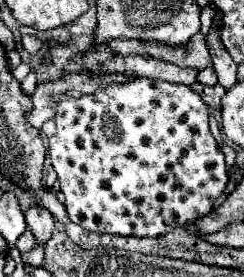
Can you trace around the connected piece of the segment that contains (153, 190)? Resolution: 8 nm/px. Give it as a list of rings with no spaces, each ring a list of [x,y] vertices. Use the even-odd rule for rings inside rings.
[[[133,78],[127,82],[113,82],[93,94],[83,94],[81,98],[65,98],[57,106],[55,114],[57,122],[57,132],[55,136],[49,138],[49,158],[51,164],[57,172],[57,180],[61,186],[61,192],[65,194],[65,208],[71,218],[71,222],[79,224],[81,228],[89,232],[99,232],[99,234],[119,234],[119,236],[163,236],[177,226],[185,226],[195,222],[201,216],[207,216],[215,200],[223,194],[225,184],[227,184],[227,166],[225,158],[219,152],[217,142],[213,140],[209,132],[209,106],[201,100],[201,96],[185,84],[175,84],[175,82],[163,82],[163,80],[151,80],[151,78]]]

